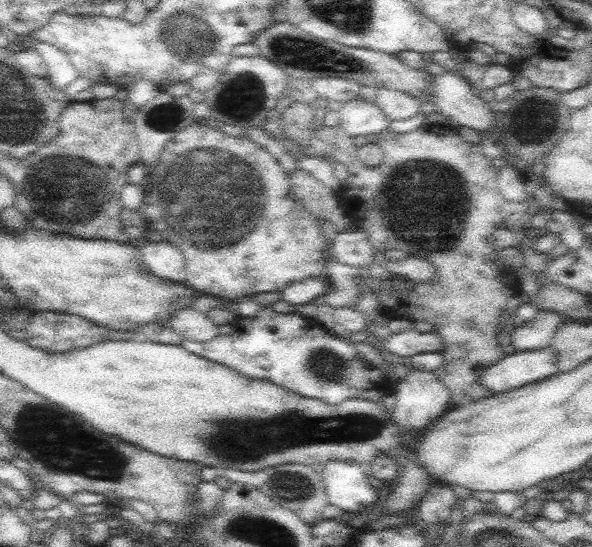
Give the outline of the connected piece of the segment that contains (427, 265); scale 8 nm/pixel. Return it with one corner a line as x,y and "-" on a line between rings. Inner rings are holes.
409,255
400,262
384,260
384,266
389,271
389,277
415,285
429,283
435,277
435,268
432,268
431,259

